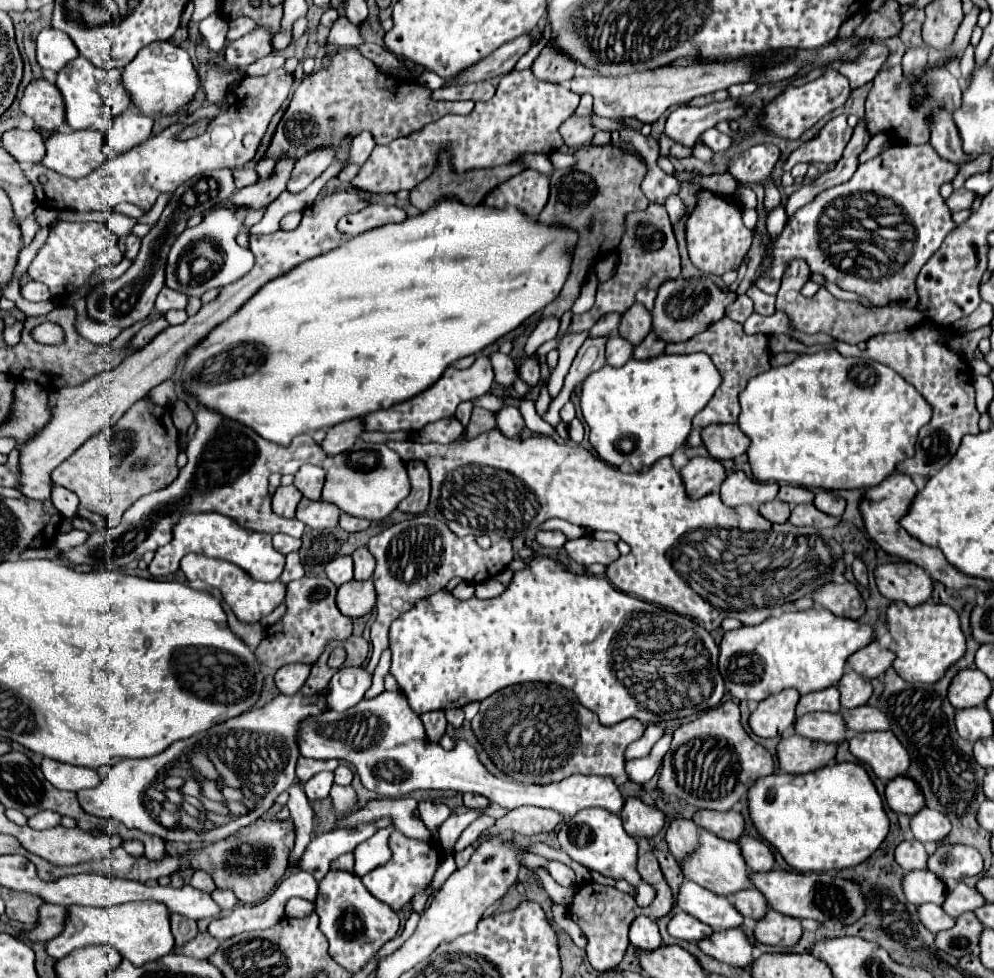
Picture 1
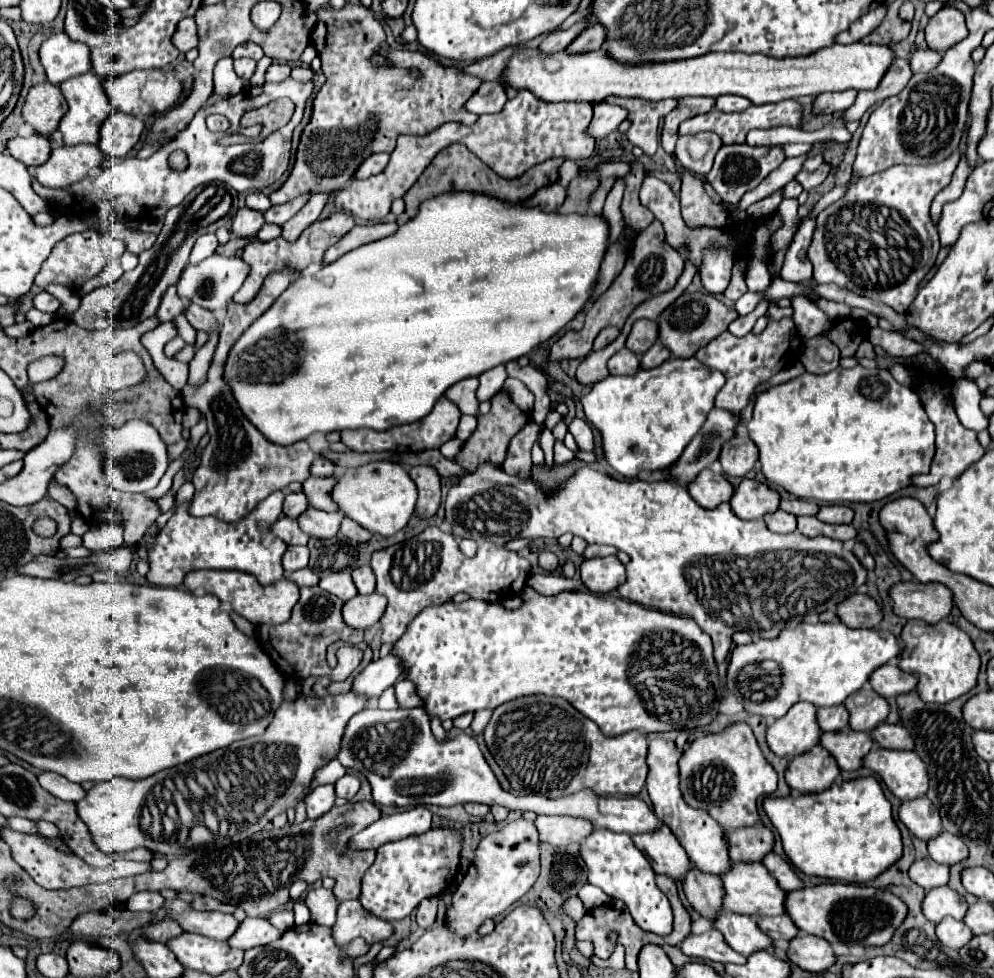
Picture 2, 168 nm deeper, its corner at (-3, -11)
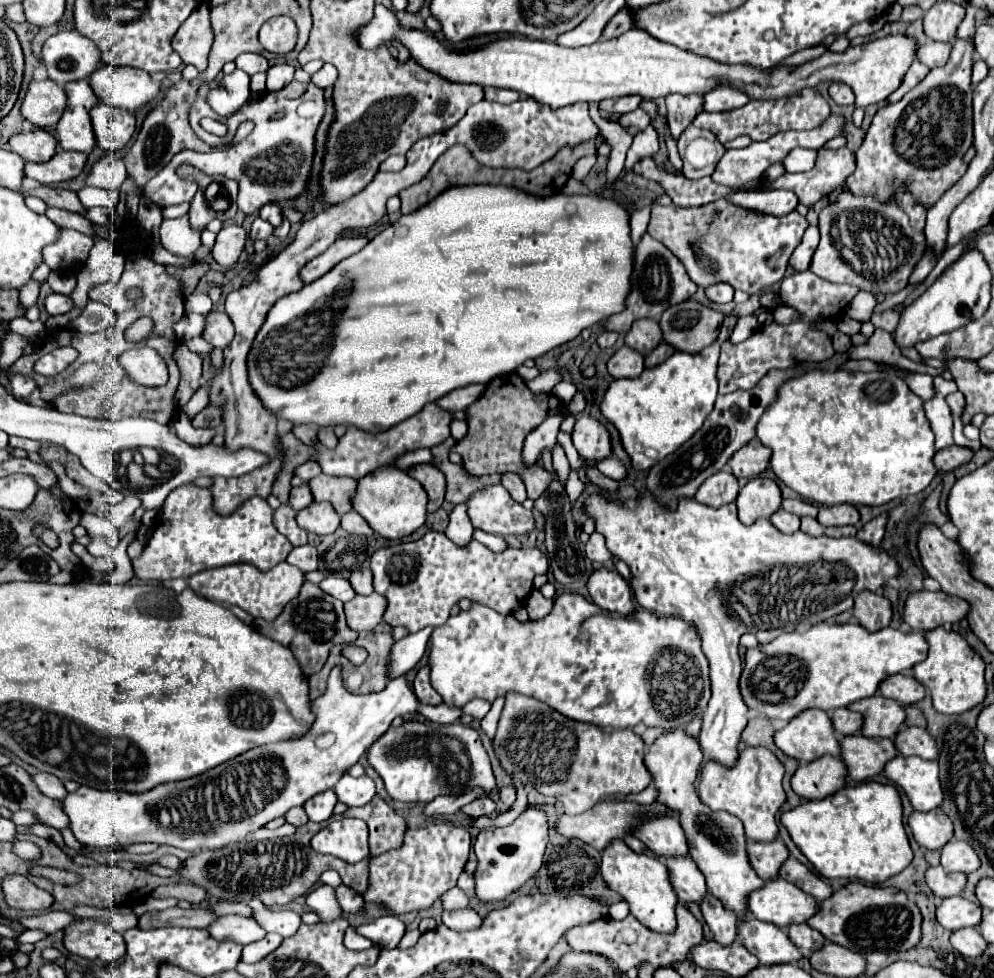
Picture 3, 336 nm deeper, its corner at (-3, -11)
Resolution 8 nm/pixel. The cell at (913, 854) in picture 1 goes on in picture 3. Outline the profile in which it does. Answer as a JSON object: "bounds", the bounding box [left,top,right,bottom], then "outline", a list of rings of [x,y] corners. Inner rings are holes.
{"bounds":[926,866,966,898],"outline":[[[930,866],[926,870],[926,882],[938,898],[948,898],[962,892],[966,884],[966,874],[948,874],[948,870],[944,870],[942,866]]]}

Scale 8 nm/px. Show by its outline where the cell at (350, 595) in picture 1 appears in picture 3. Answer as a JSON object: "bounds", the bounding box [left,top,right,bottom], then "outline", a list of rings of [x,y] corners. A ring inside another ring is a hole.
{"bounds":[344,594,386,632],"outline":[[[382,594],[370,596],[354,596],[344,604],[346,622],[356,632],[372,632],[380,622],[386,610],[386,598]]]}

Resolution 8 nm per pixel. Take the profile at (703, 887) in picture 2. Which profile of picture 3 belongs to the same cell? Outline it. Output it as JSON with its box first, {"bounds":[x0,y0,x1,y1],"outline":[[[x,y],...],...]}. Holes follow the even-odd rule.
{"bounds":[700,892,738,944],"outline":[[[708,892],[700,902],[700,910],[702,910],[702,916],[704,916],[706,924],[710,926],[716,942],[730,944],[736,940],[736,920],[738,918],[732,910],[722,906],[722,902],[716,896],[712,896]]]}

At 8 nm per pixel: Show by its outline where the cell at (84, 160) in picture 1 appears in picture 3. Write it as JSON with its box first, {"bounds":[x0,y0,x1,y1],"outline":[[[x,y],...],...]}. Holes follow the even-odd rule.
{"bounds":[24,152,88,184],"outline":[[[56,152],[48,162],[44,164],[26,164],[24,172],[26,176],[38,180],[40,184],[56,184],[70,178],[76,178],[86,164],[88,154],[80,152]]]}

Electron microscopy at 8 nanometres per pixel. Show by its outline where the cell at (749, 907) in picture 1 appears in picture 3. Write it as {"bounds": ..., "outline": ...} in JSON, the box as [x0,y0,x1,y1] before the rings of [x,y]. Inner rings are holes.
{"bounds":[788,924,826,958],"outline":[[[796,924],[788,928],[788,938],[796,944],[796,948],[808,958],[810,952],[814,952],[816,948],[820,948],[826,940],[820,932],[816,932],[814,928],[810,928],[808,924]]]}

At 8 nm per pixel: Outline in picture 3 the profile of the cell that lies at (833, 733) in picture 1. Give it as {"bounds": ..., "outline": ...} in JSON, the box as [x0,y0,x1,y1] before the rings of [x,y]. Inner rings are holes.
{"bounds":[840,734,896,782],"outline":[[[854,734],[840,740],[840,756],[848,768],[848,776],[856,782],[864,782],[882,772],[884,764],[896,756],[896,748],[888,738]]]}

